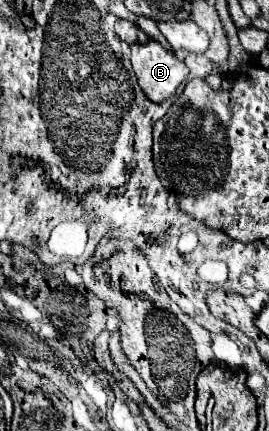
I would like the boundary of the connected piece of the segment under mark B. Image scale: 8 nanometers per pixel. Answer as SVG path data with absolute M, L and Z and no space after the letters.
M150 40L144 46L136 42L130 48L130 62L142 92L148 96L148 100L156 104L168 100L188 76L186 64L154 40Z

